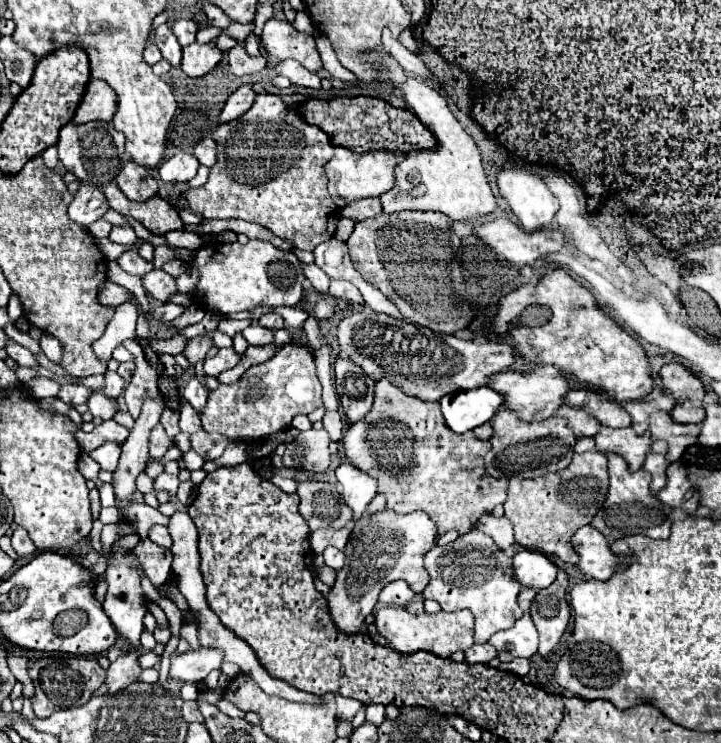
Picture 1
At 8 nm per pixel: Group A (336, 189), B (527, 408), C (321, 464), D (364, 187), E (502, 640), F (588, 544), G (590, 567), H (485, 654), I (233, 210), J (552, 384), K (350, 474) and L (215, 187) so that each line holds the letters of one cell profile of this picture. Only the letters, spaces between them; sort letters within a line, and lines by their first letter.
A D
B J
C
E
F G
H
I L
K

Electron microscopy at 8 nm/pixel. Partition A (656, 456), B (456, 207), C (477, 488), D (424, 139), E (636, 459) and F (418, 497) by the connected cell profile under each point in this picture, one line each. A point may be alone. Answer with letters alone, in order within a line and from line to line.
A
B
C F
D
E

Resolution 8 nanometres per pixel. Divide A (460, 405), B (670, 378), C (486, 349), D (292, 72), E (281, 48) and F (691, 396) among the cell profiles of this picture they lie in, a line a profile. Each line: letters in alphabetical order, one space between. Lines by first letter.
A
B F
C
D
E

